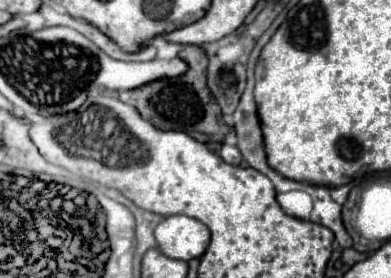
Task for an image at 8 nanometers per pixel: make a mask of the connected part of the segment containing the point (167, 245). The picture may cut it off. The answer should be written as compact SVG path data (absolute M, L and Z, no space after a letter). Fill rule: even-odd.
M168 216L154 230L158 248L176 260L200 258L210 244L210 230L190 216Z

